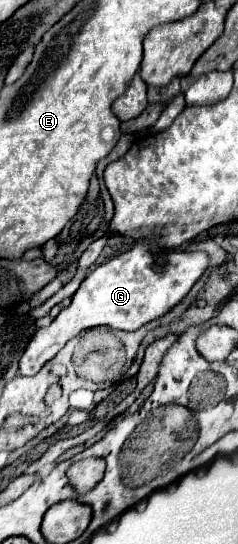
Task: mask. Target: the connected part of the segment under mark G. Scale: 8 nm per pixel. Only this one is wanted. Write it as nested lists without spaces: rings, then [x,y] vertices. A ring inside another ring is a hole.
[[[148,243],[136,245],[130,251],[112,257],[110,261],[98,265],[88,273],[78,291],[72,297],[72,303],[60,311],[60,315],[42,329],[36,329],[24,355],[20,357],[20,375],[36,375],[44,363],[48,363],[72,337],[80,335],[86,329],[98,325],[122,331],[136,331],[142,325],[160,319],[176,303],[180,303],[192,285],[208,267],[206,253],[186,253],[186,251],[150,251]]]

